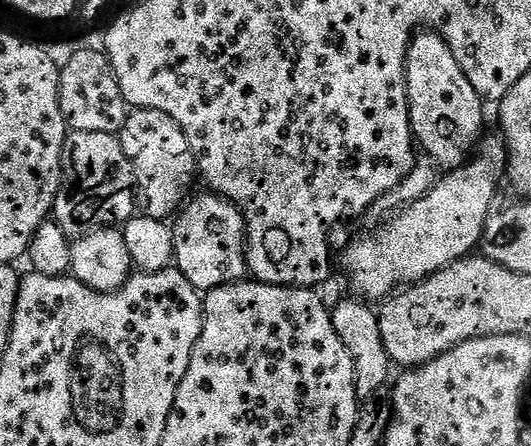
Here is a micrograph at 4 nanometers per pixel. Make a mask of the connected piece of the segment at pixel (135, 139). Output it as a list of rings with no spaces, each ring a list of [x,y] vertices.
[[[141,108],[126,115],[117,137],[136,176],[140,213],[156,220],[170,219],[182,207],[185,188],[195,172],[193,153],[189,151],[182,128],[162,111]]]

